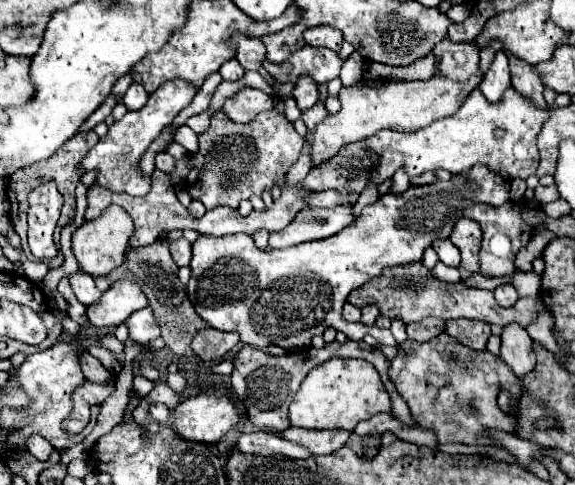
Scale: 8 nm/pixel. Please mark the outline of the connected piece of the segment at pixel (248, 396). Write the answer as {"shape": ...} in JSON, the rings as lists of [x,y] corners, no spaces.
{"shape":[[[333,341],[333,343],[327,343],[323,349],[307,349],[307,351],[299,351],[299,353],[289,353],[285,357],[275,357],[275,355],[269,355],[269,353],[265,353],[261,349],[251,347],[251,345],[243,345],[239,349],[239,353],[235,355],[235,369],[231,373],[231,387],[235,391],[235,397],[245,405],[247,417],[255,427],[259,427],[261,431],[279,433],[279,431],[285,431],[289,427],[287,409],[289,409],[289,403],[293,401],[293,395],[297,393],[301,381],[307,377],[307,373],[313,367],[325,363],[331,357],[355,357],[355,359],[369,361],[379,371],[379,375],[383,379],[383,385],[385,385],[387,393],[391,395],[391,403],[393,403],[391,415],[395,415],[399,421],[403,421],[407,425],[415,425],[415,421],[409,415],[407,403],[397,393],[391,379],[387,377],[387,359],[385,359],[385,355],[379,349],[369,347],[365,341],[359,341],[359,343],[357,341],[347,341],[343,345]]]}

